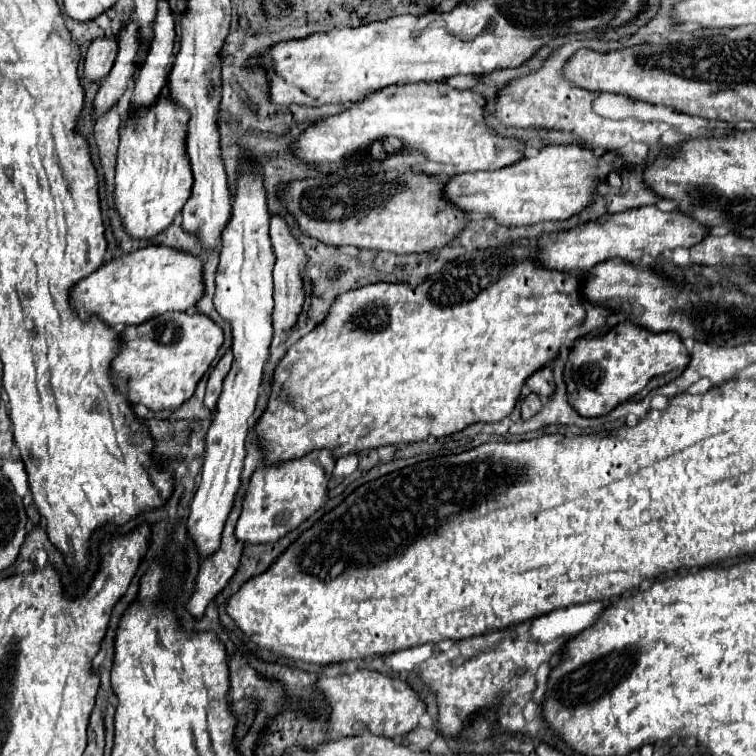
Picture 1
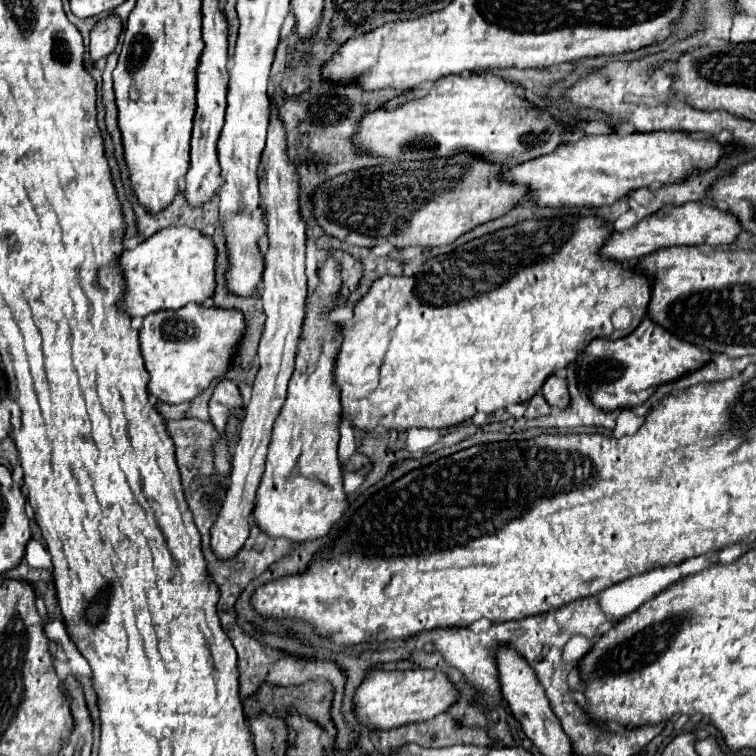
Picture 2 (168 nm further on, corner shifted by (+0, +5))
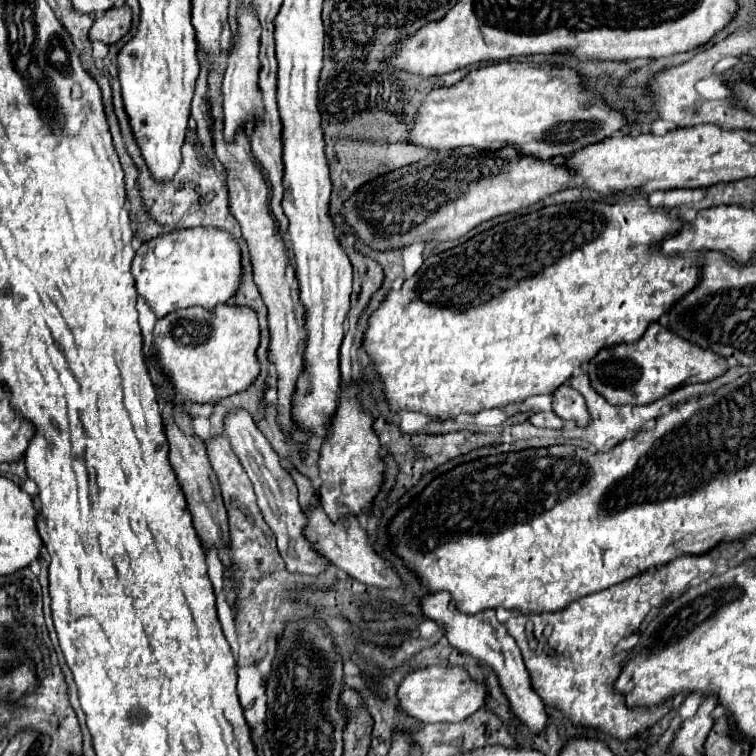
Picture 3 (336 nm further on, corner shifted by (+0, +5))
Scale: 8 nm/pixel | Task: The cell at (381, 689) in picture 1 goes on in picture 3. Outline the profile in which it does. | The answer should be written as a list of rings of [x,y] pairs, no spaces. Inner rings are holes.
[[[427,666],[411,672],[399,686],[399,706],[409,716],[429,724],[429,722],[459,722],[485,706],[487,688],[483,682],[475,682],[469,678],[467,670],[461,666],[443,668],[443,666]]]

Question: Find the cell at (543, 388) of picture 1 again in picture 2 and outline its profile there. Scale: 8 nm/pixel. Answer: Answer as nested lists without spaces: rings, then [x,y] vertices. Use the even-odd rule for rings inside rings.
[[[551,374],[543,388],[541,388],[541,394],[543,398],[551,404],[551,406],[557,406],[557,408],[565,408],[569,404],[569,392],[567,392],[567,384],[561,376],[557,374]]]

